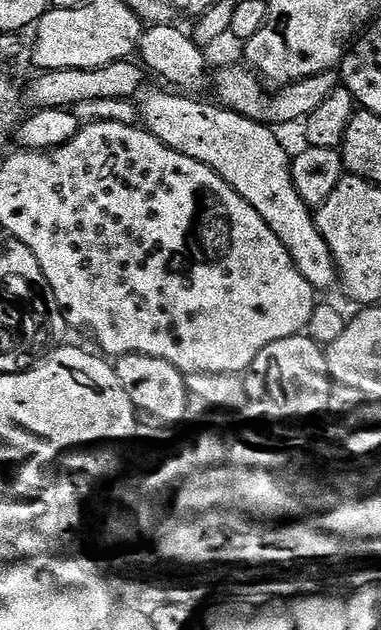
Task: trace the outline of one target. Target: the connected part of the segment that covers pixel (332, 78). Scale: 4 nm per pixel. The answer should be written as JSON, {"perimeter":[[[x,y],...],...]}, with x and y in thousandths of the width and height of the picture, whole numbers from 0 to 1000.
{"perimeter":[[[648,103],[609,105],[601,111],[588,111],[567,124],[567,149],[585,167],[604,175],[625,176],[635,184],[646,184],[669,194],[690,194],[717,203],[738,203],[753,194],[785,195],[808,187],[824,171],[835,171],[866,146],[887,135],[887,117],[882,111],[858,111],[843,117],[827,117],[811,124],[795,124],[780,130],[766,130],[756,137],[738,137],[722,146],[703,151],[696,132]]]}

